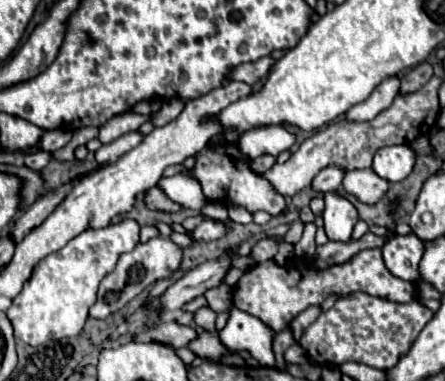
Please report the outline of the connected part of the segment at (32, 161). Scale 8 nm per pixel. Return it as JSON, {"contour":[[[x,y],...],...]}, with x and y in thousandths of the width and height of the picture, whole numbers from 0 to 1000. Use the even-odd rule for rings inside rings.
{"contour":[[[90,396],[90,402],[76,402],[76,407],[58,407],[54,412],[54,433],[76,444],[76,449],[94,449],[94,438],[103,438],[103,428],[112,423],[112,402],[108,396]]]}

